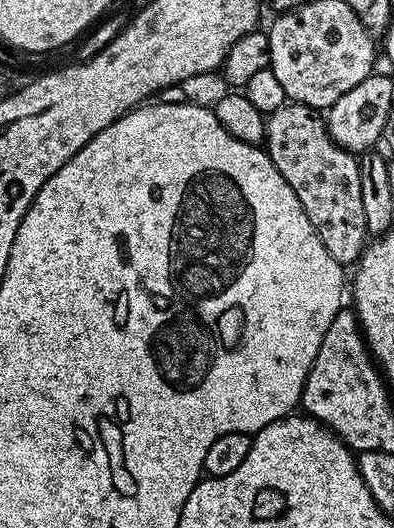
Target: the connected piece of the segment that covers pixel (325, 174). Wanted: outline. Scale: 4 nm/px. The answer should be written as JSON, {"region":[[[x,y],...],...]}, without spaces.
{"region":[[[292,102],[268,113],[263,147],[275,170],[283,174],[283,182],[295,190],[295,198],[299,198],[303,214],[307,214],[311,226],[315,226],[319,242],[327,246],[327,254],[343,266],[356,265],[370,235],[363,214],[358,157],[333,140],[326,117],[318,109]]]}

